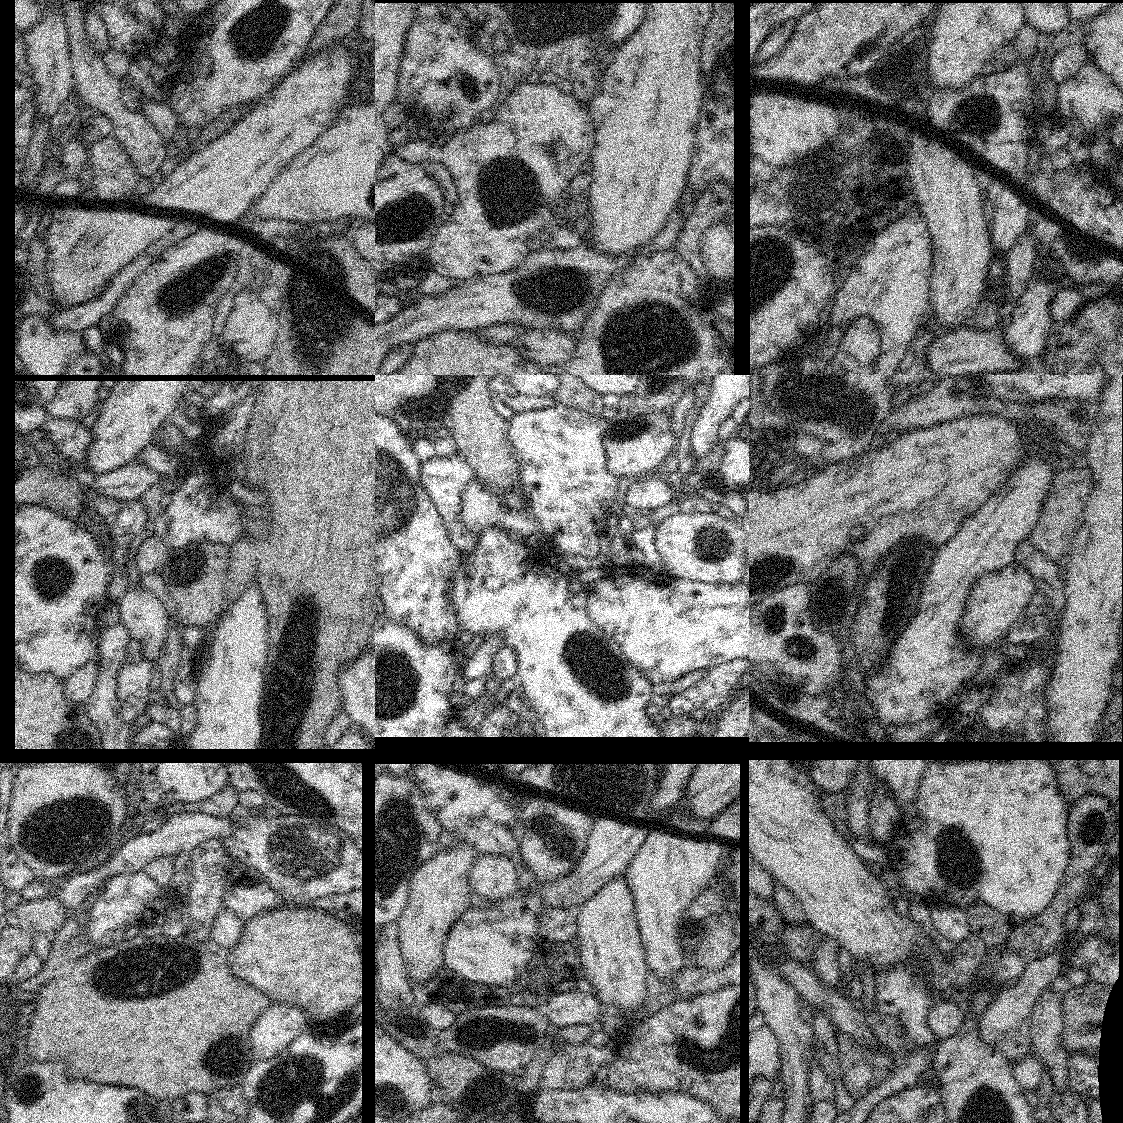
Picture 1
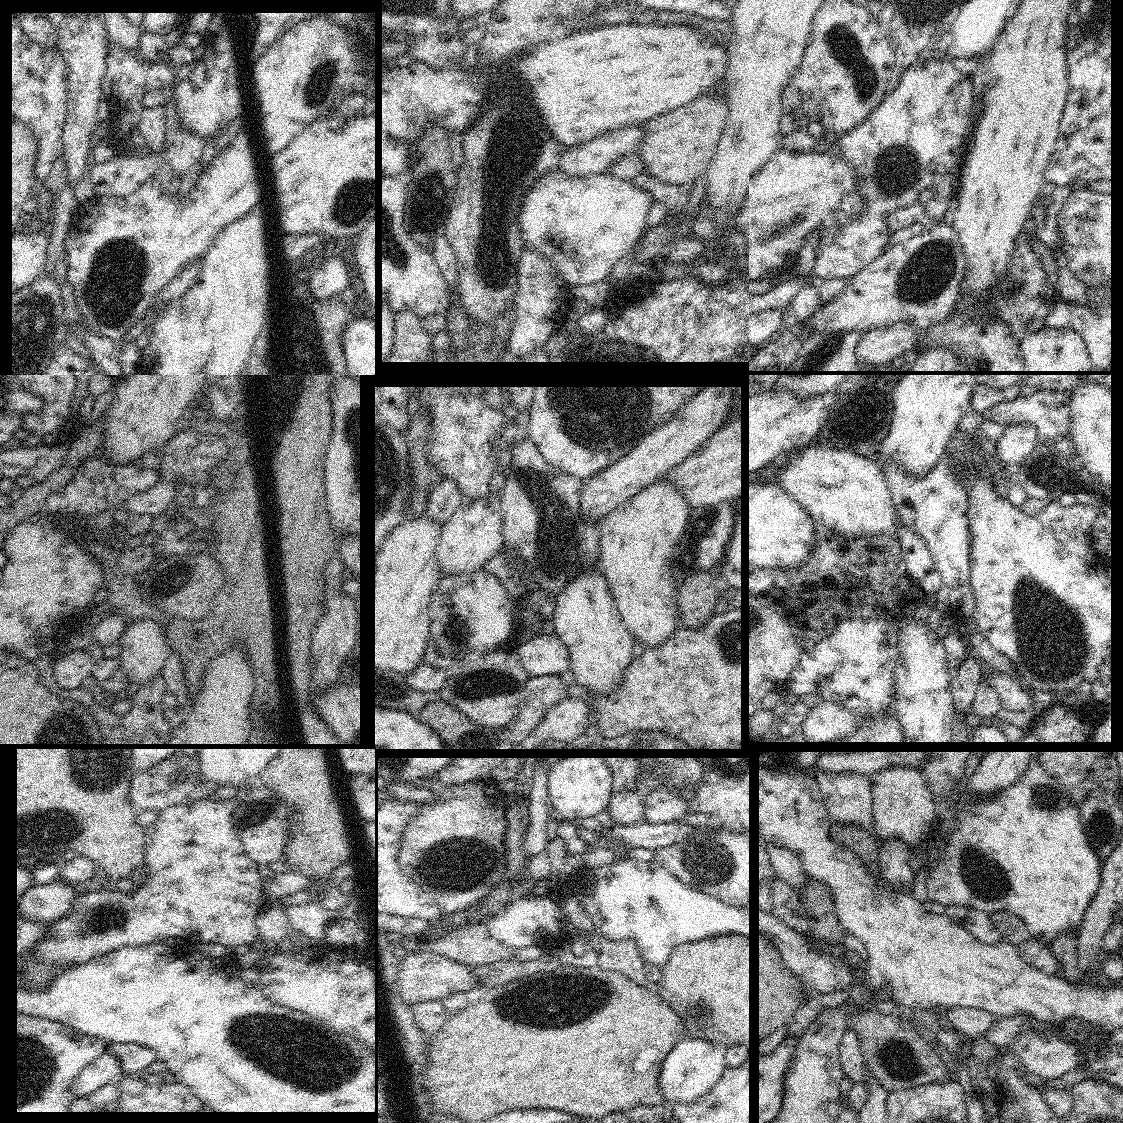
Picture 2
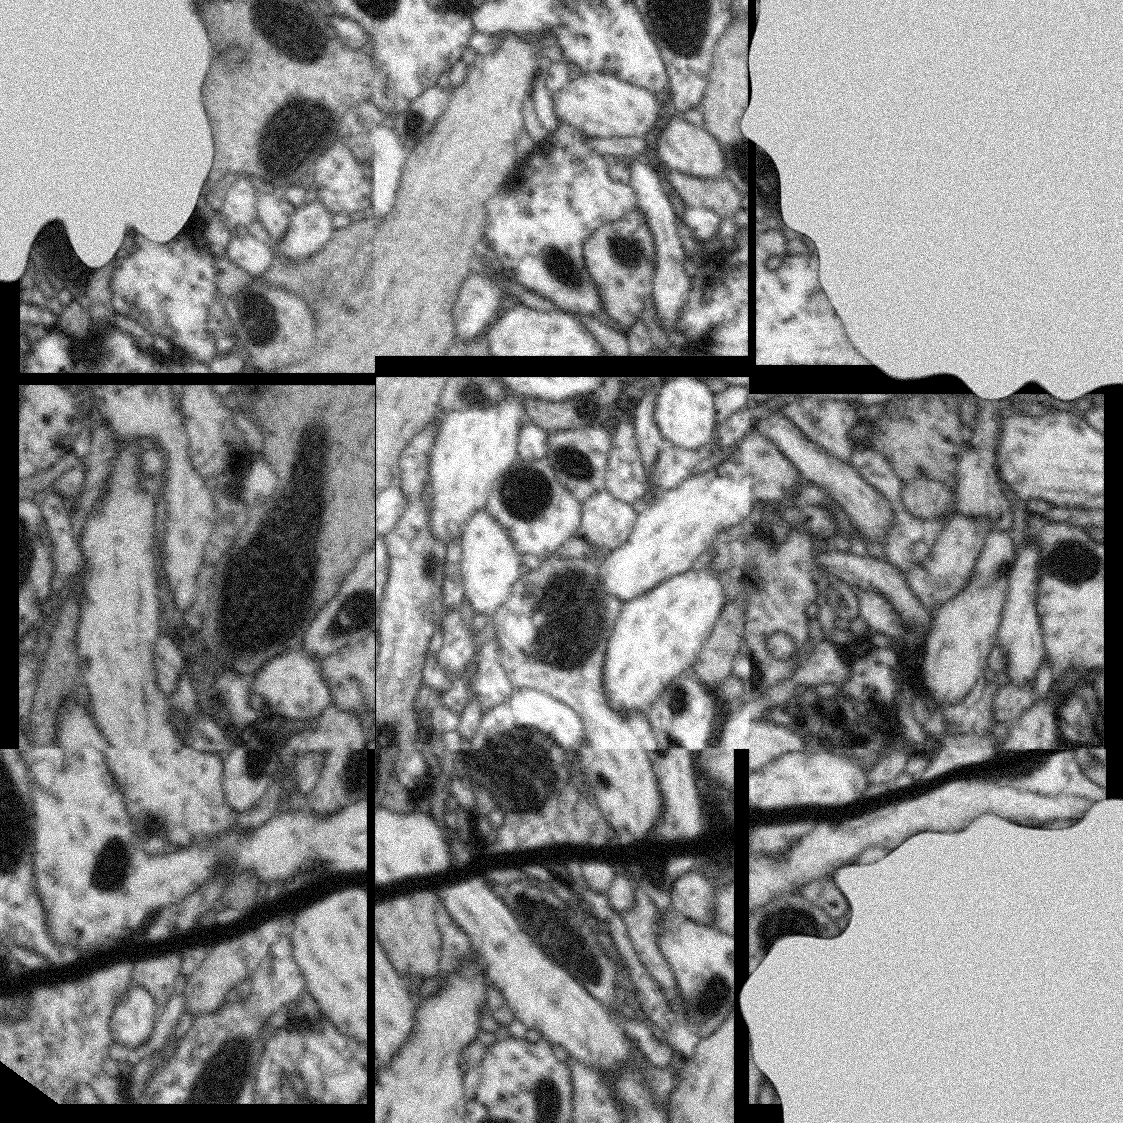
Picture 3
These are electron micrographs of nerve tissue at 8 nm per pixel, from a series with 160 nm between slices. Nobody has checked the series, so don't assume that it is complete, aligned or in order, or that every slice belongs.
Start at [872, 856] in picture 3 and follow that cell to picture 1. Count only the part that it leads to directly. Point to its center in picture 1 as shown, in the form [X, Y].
[1068, 62]

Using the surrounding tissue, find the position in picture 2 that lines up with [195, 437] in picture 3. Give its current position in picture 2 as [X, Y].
[185, 466]

